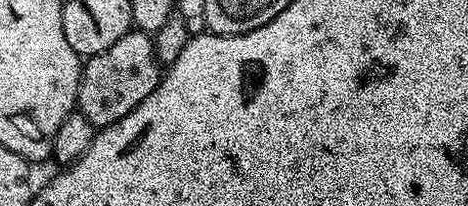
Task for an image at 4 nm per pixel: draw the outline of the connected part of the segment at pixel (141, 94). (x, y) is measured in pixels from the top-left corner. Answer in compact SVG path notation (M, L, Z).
M132 28L112 48L85 59L78 85L77 113L88 116L94 127L116 124L136 108L158 86L160 63L154 51L154 39L143 30Z

